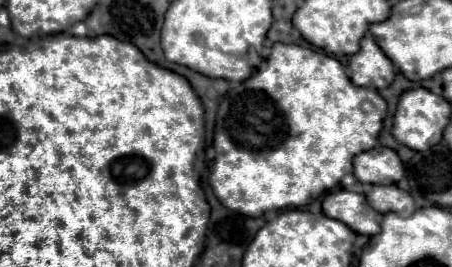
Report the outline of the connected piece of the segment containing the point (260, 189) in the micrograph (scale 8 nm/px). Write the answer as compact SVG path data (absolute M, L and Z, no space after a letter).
M275 43L273 45L273 53L267 59L265 69L261 69L259 73L255 73L253 77L249 77L247 81L243 81L241 85L237 85L235 89L227 91L227 95L221 99L219 109L217 109L217 125L215 125L215 137L213 137L213 147L215 147L215 159L211 165L211 173L209 173L209 187L213 189L215 197L231 211L247 215L247 217L261 217L265 211L279 211L279 209L297 209L297 207L305 207L311 201L315 201L317 197L321 197L323 193L327 193L329 189L333 189L343 175L353 173L353 157L369 151L375 147L379 131L383 127L383 117L387 113L387 103L385 99L369 87L355 87L351 83L351 79L345 75L343 65L335 59L329 57L325 53L313 51L307 47L299 47L299 45L285 45L285 43Z

